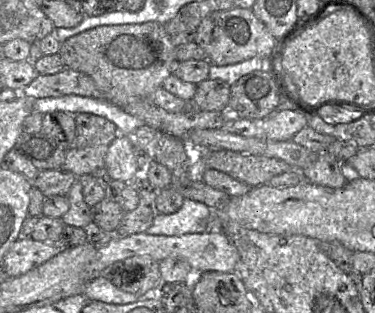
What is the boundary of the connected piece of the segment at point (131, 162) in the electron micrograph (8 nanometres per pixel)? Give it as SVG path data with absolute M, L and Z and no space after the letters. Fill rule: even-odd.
M119 134L108 146L105 168L113 180L134 182L139 178L137 149L129 136Z

